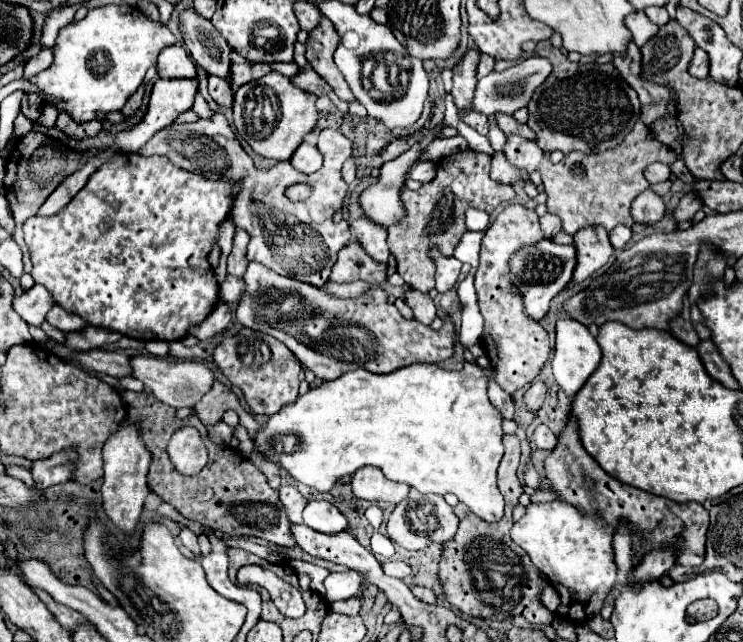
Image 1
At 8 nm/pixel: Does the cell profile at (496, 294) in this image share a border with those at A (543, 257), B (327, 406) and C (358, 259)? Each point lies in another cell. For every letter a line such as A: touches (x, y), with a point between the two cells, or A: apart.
A: touches (517, 285)
B: touches (494, 371)
C: apart

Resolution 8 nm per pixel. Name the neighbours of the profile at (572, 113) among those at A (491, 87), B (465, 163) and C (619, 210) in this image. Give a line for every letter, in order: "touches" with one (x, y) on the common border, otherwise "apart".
A: touches (545, 79)
B: apart
C: touches (607, 149)

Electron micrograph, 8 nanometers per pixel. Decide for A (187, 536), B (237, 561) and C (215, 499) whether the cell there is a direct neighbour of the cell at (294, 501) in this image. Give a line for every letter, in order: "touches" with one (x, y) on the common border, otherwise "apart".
A: apart
B: apart
C: touches (283, 507)

